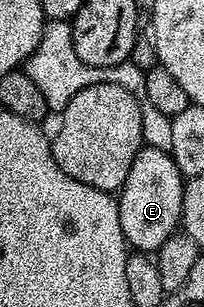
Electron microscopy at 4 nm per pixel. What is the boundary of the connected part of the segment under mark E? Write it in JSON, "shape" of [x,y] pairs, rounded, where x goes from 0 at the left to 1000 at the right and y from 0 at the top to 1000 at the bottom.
{"shape":[[[711,472],[676,489],[578,632],[593,749],[623,792],[686,821],[765,821],[868,752],[892,707],[902,577],[838,505]]]}

